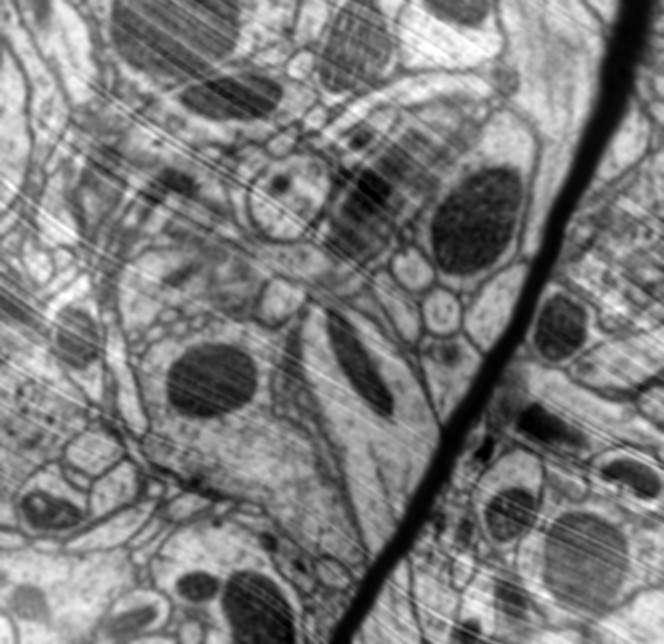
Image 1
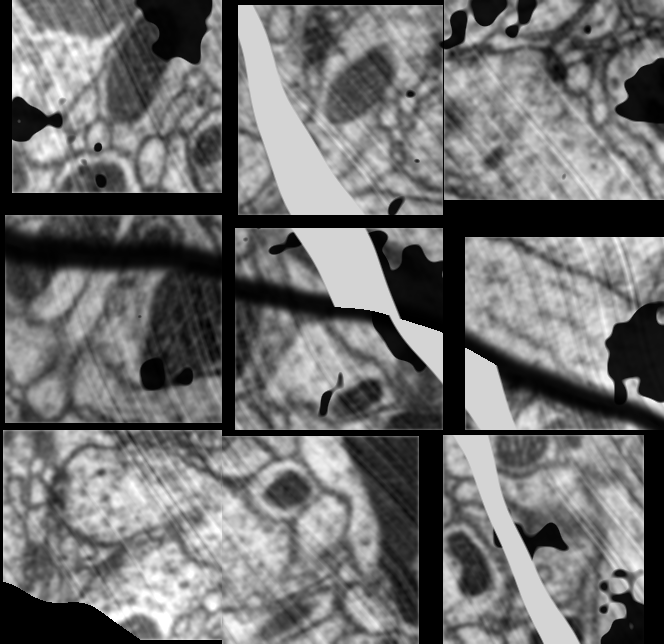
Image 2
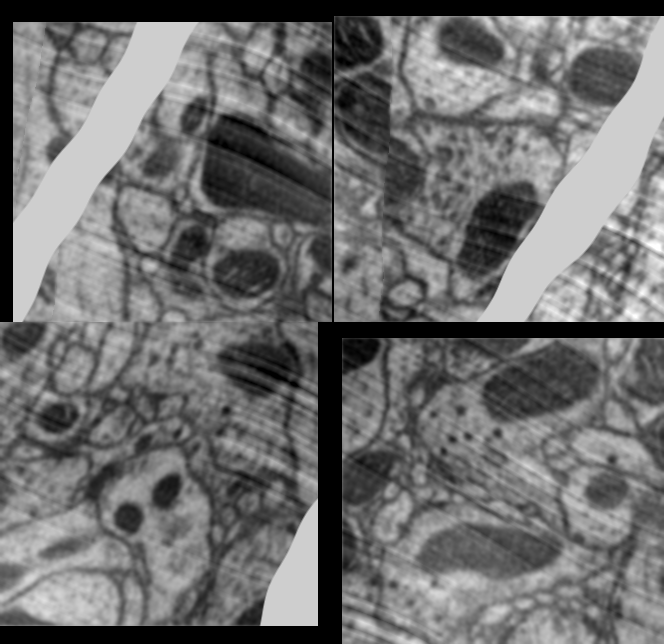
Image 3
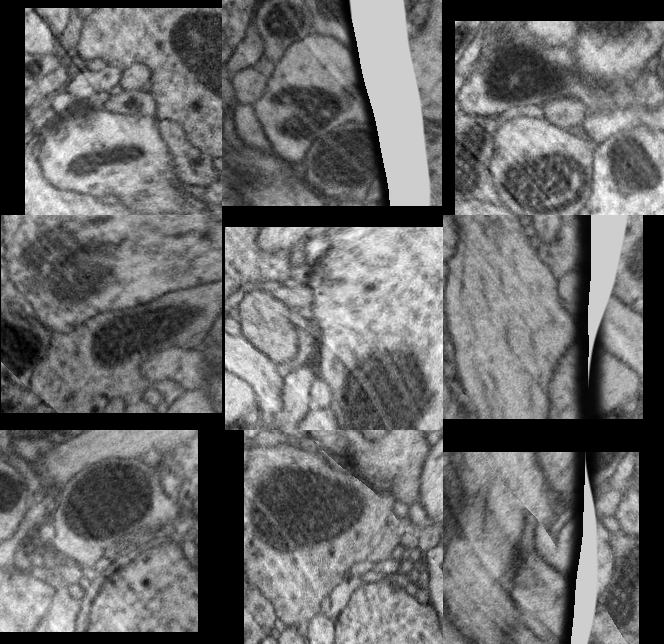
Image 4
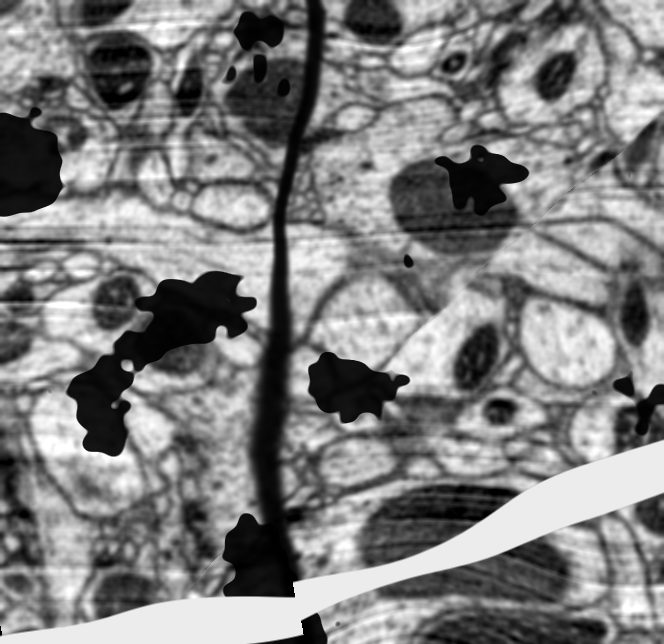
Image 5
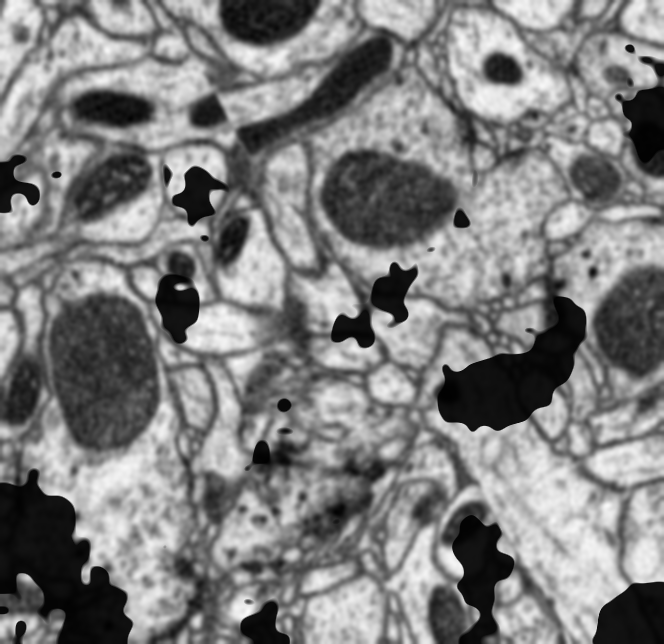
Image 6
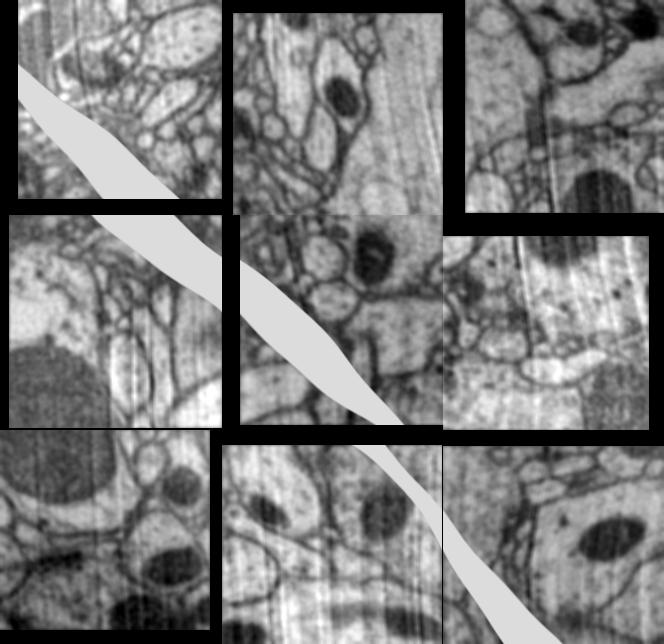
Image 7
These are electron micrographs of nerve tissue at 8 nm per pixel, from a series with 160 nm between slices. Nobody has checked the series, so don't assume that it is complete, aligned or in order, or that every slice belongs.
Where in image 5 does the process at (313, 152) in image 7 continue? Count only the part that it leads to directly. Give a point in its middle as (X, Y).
(234, 343)

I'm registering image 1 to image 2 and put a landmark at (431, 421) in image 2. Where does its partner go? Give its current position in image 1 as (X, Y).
(487, 414)

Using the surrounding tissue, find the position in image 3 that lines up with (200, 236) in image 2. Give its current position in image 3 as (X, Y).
(376, 186)

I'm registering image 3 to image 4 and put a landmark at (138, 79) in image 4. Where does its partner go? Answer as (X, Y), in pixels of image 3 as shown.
(172, 406)

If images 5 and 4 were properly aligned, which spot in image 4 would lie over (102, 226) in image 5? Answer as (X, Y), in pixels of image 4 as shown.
(193, 304)

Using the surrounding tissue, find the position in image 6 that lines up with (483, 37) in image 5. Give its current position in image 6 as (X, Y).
(568, 109)

